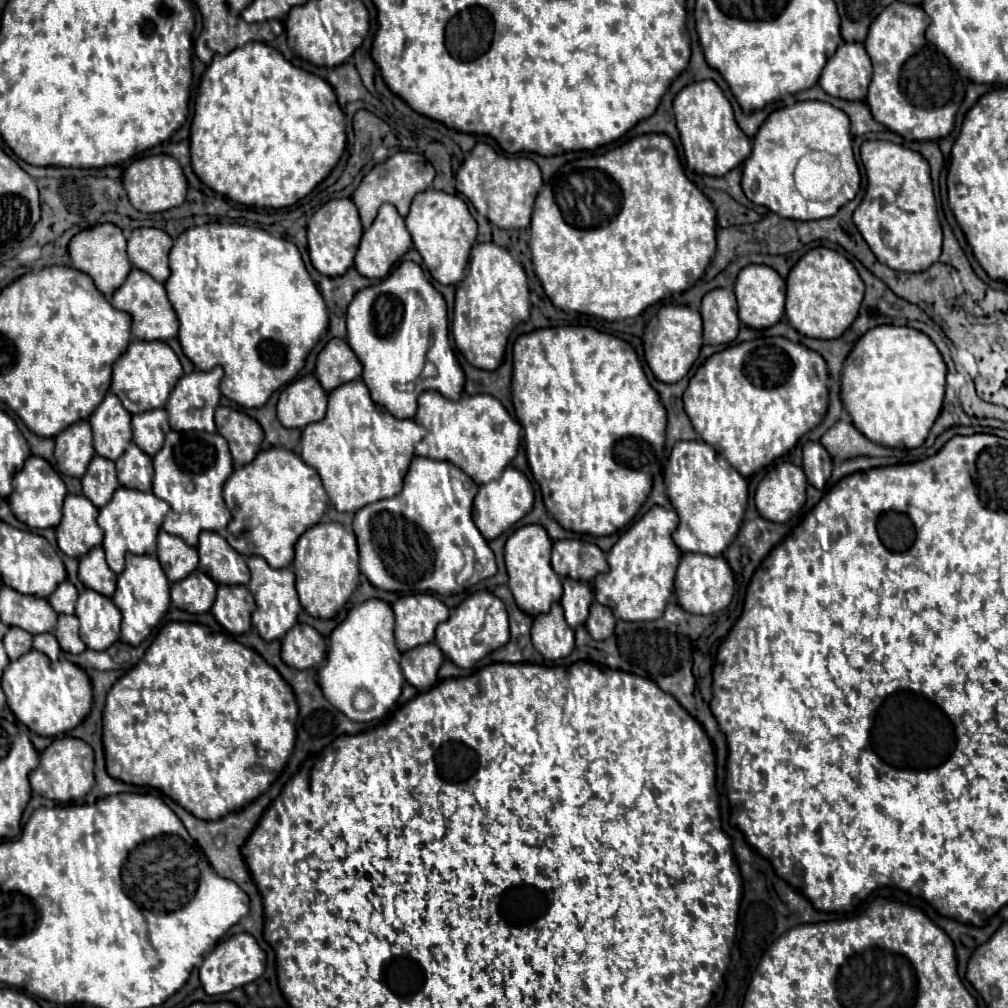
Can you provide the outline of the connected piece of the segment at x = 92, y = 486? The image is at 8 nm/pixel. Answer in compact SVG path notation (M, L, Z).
M96 455L86 475L82 477L84 497L88 497L100 509L104 507L104 503L108 503L108 499L112 499L112 493L116 491L116 487L120 487L120 483L116 479L114 463L110 459Z

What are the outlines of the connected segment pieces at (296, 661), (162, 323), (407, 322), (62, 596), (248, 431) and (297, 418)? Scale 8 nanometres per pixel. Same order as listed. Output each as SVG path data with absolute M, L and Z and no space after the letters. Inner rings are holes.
M296 623L282 639L282 659L288 667L298 671L318 667L326 657L326 649L326 639L304 623Z
M140 269L130 271L126 283L114 293L112 305L132 315L132 337L138 341L168 341L178 333L178 317L166 297L164 283L158 283Z
M404 261L384 281L380 281L378 285L358 291L354 295L354 301L350 303L350 307L347 309L346 326L346 342L350 345L350 349L356 353L356 357L360 359L360 363L362 363L362 369L364 369L362 371L362 381L370 389L370 395L372 395L374 403L386 407L398 419L412 419L414 417L416 399L418 399L418 395L422 391L428 391L428 389L440 391L440 395L444 395L446 399L458 399L460 393L464 391L464 371L462 371L462 367L460 367L460 363L458 363L458 359L454 355L454 349L452 349L449 339L450 324L446 301L432 287L432 283L424 277L420 265L416 265L412 261ZM426 359L436 365L436 369L438 369L436 377L420 381L412 393L398 391L396 383L410 383L410 381L420 377Z
M70 581L58 585L58 589L48 597L48 603L56 613L74 613L74 605L78 599L78 591Z
M218 407L214 415L214 423L216 423L216 431L230 445L230 455L234 465L236 467L248 465L256 457L260 443L264 439L262 427L246 413L234 411L230 407Z
M314 375L284 387L278 399L278 419L288 429L304 429L326 415L326 393Z

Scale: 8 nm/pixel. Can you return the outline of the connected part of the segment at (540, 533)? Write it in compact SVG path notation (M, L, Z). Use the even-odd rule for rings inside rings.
M524 525L518 531L514 531L504 547L504 557L506 557L506 569L508 569L508 587L516 599L516 605L530 617L542 615L556 603L562 595L562 581L560 575L554 573L550 565L550 549L552 549L552 539L548 537L546 529L540 525Z

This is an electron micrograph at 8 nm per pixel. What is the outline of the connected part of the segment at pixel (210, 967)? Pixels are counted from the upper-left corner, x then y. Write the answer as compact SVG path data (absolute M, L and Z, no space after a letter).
M240 933L240 935L234 935L226 941L222 941L204 959L204 963L200 967L200 983L208 995L228 993L232 989L244 987L244 985L252 983L254 979L258 979L264 973L264 965L266 965L266 953L260 949L258 941L250 933Z

